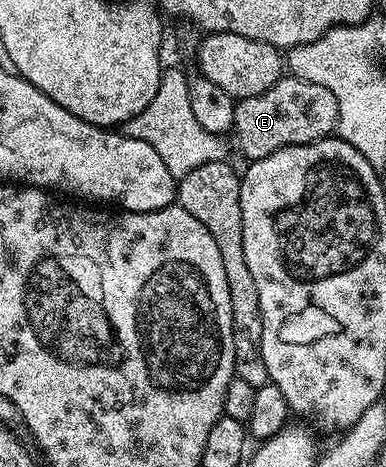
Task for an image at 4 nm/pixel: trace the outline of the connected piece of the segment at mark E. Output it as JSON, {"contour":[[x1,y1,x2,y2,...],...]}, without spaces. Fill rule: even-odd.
{"contour":[[287,74,269,90,236,103,233,137,248,161,260,160,285,146,328,139,337,128,334,112,335,99,328,88]]}

